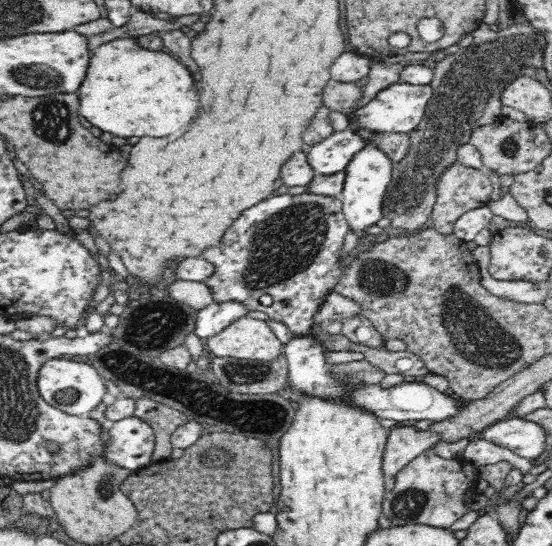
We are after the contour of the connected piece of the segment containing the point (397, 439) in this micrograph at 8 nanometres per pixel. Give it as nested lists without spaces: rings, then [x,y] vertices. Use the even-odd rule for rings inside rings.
[[[412,426],[389,429],[381,464],[384,477],[395,478],[409,462],[438,443],[442,443],[442,435],[434,431],[418,433]]]

